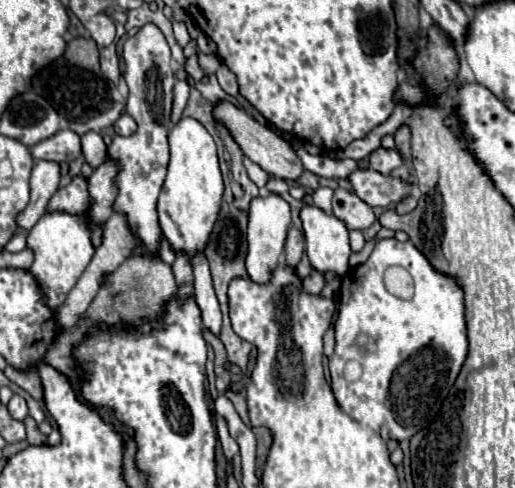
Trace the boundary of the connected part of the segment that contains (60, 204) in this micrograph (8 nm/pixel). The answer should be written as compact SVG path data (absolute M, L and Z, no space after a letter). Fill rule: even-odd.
M73 176L71 184L59 188L47 204L47 212L67 212L75 216L87 216L91 208L91 196L87 192L87 178Z

